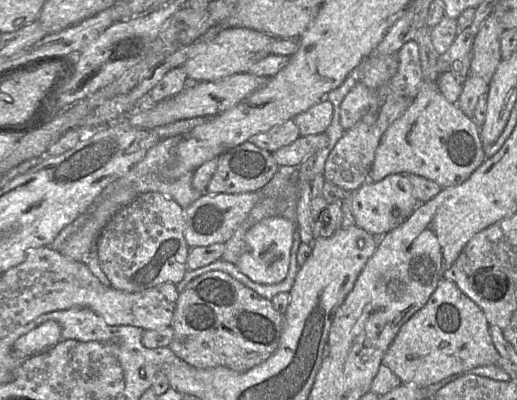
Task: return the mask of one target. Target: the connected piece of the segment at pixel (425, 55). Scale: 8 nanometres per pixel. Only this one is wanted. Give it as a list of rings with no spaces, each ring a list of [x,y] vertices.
[[[427,26],[420,28],[413,41],[418,44],[423,80],[407,109],[382,134],[375,150],[368,181],[380,181],[389,174],[412,173],[435,181],[441,188],[456,186],[464,182],[486,159],[478,125],[472,117],[461,111],[457,103],[448,102],[438,89],[437,79],[444,68],[444,59],[437,55],[433,47],[430,29]]]

